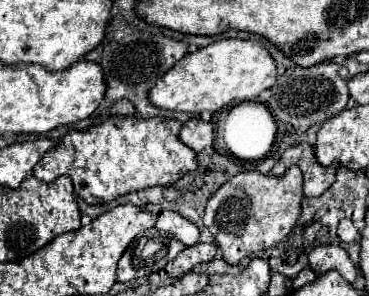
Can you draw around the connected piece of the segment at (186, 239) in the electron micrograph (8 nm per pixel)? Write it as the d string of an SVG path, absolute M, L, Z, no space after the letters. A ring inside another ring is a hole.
M148 205L148 211L152 211L154 215L158 215L156 217L156 229L172 233L186 247L198 243L198 227L194 223L190 223L188 219L184 219L182 215L174 213L170 209L164 209L160 205Z

